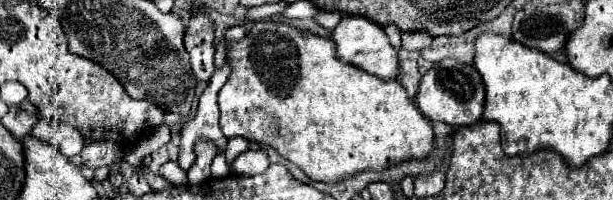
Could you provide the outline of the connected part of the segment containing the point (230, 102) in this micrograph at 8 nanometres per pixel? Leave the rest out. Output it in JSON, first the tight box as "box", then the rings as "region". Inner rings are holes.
{"box":[219,22,433,182],"region":[[[255,22],[253,28],[237,42],[231,42],[229,50],[227,50],[227,58],[231,64],[231,76],[227,80],[227,84],[221,88],[219,92],[219,108],[221,108],[221,130],[227,138],[233,136],[243,136],[251,142],[259,142],[259,144],[269,144],[271,148],[275,148],[283,158],[287,158],[289,162],[297,164],[299,168],[303,168],[303,172],[311,178],[311,180],[321,180],[321,182],[339,182],[355,172],[361,170],[385,170],[391,164],[409,160],[409,158],[425,158],[431,152],[431,144],[433,144],[433,128],[429,126],[429,120],[423,118],[423,114],[417,110],[417,106],[411,102],[411,98],[407,96],[405,88],[397,82],[397,80],[389,80],[383,82],[377,76],[371,76],[367,72],[363,72],[361,68],[343,62],[337,56],[337,46],[335,42],[331,42],[331,38],[323,38],[323,36],[315,36],[307,30],[297,30],[293,26],[287,26],[283,22]],[[287,78],[293,78],[293,82],[287,86]]]}

